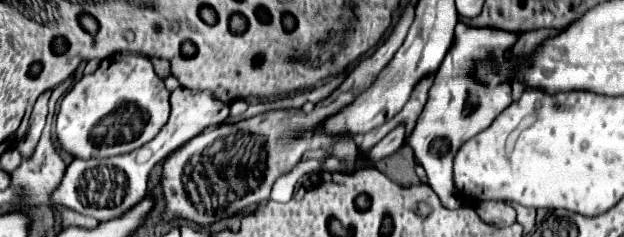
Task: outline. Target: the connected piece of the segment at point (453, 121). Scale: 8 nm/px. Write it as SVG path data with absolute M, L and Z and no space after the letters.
M458 23L454 29L454 41L448 49L440 69L434 75L434 83L428 91L428 101L424 111L420 113L416 127L406 137L406 145L412 147L416 159L426 169L430 183L434 183L434 191L444 201L444 207L456 209L462 207L464 201L454 191L452 183L452 159L460 145L480 131L484 131L498 113L502 113L512 103L512 83L510 79L502 79L500 75L492 75L490 83L478 79L480 63L488 61L488 57L498 57L500 53L512 49L518 41L518 33L508 31L490 31L476 29L464 23Z

